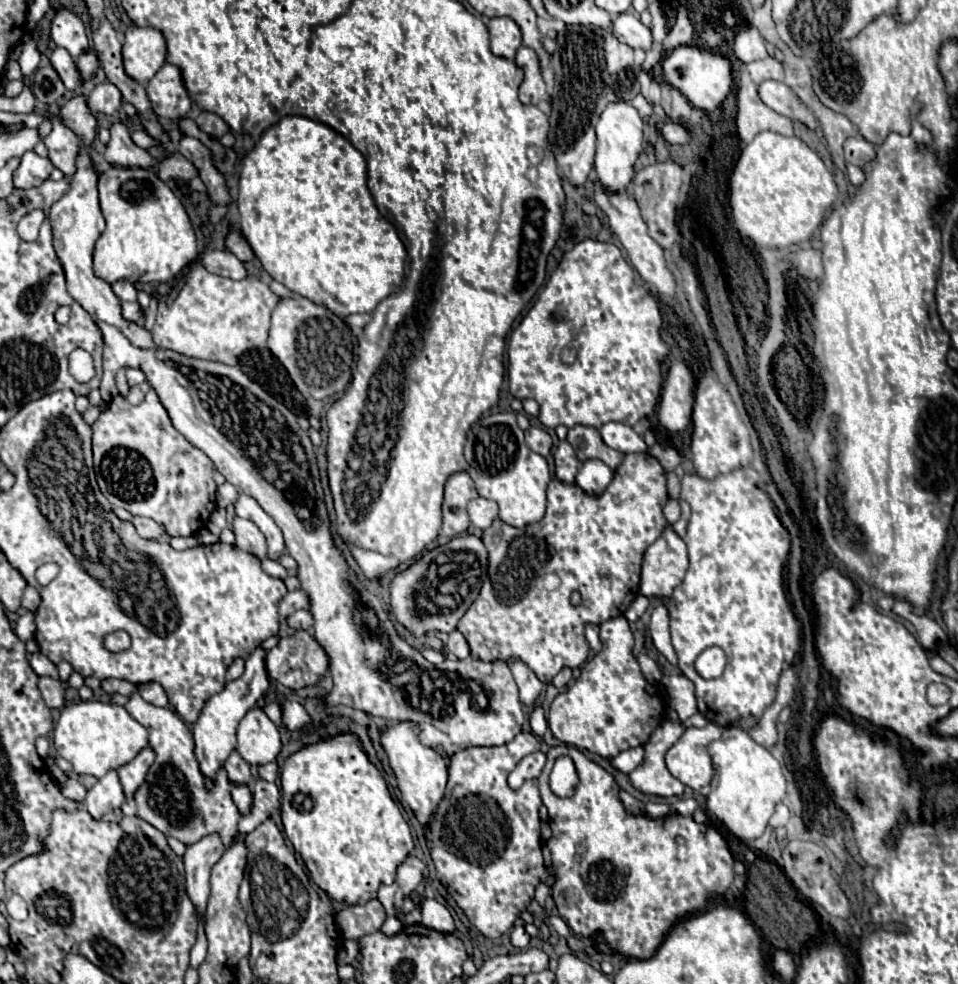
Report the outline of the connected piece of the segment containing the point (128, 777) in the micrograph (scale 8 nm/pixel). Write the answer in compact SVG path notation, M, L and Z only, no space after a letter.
M150 747L142 749L130 763L118 769L118 777L126 797L134 797L134 791L144 783L150 765L154 763L154 751Z

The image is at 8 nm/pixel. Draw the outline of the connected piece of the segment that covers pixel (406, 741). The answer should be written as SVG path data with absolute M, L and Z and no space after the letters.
M396 721L388 723L380 729L380 745L384 747L388 755L388 763L396 775L398 789L402 793L402 799L410 805L416 819L426 827L432 821L432 813L438 807L440 799L444 797L446 781L448 781L448 757L438 753L434 747L426 747L420 743L418 737L420 729L414 725L414 721Z

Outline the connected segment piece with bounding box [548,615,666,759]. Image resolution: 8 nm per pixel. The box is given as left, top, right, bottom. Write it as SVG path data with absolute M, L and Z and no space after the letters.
M622 615L600 625L600 639L602 651L582 667L580 677L570 689L554 697L548 725L558 741L612 759L620 751L648 741L654 727L664 721L666 699L658 685L644 679L640 665L632 655L632 631Z

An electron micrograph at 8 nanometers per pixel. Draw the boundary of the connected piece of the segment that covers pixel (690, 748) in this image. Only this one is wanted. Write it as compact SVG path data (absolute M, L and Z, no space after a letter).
M716 723L702 729L688 727L678 739L678 743L674 743L666 753L666 765L670 773L694 791L708 785L714 775L708 745L720 735L722 727L718 727Z

